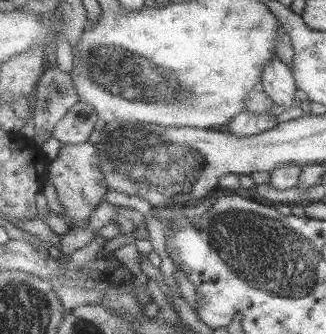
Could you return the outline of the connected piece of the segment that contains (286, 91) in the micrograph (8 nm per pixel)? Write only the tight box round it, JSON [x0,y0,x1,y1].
[263,54,299,109]

